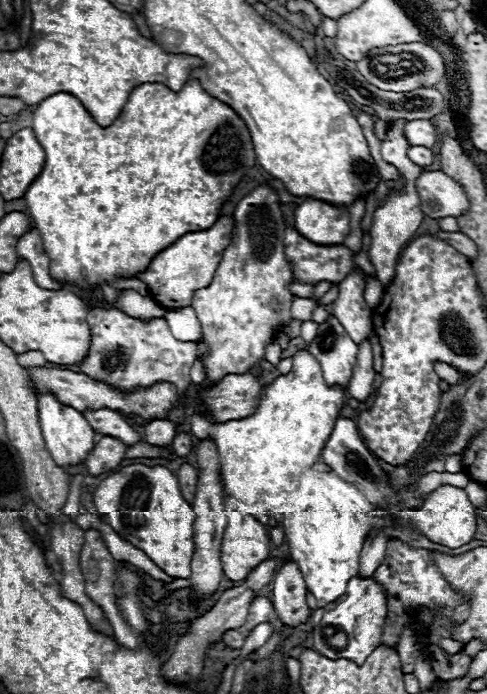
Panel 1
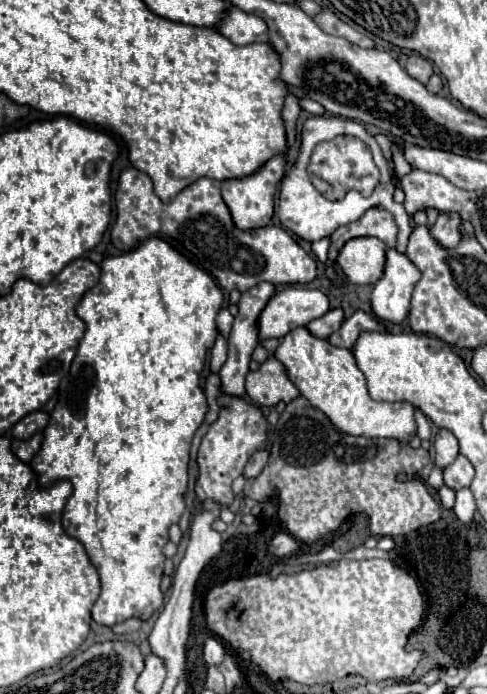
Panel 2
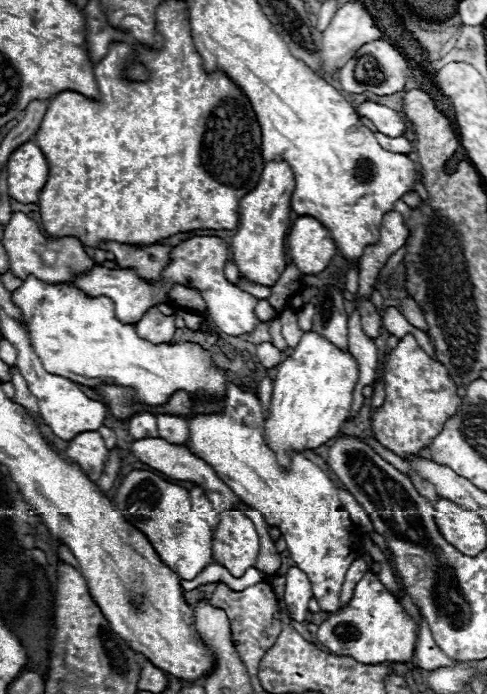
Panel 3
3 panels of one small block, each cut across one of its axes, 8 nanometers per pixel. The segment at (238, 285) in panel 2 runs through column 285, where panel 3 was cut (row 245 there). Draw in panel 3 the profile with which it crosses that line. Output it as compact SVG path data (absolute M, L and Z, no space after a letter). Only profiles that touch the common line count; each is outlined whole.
M284 160L266 162L258 186L246 194L238 206L238 232L230 240L232 260L240 272L240 278L246 278L260 286L274 286L286 268L284 238L290 228L290 196L294 190L294 176L290 166Z

